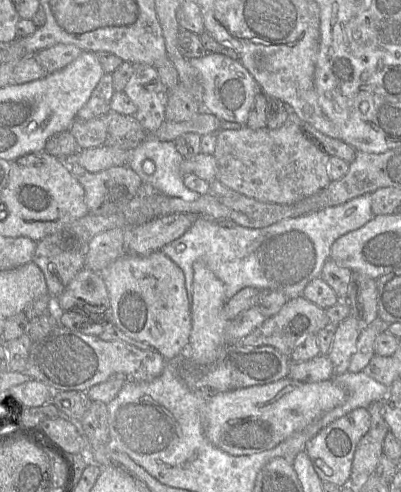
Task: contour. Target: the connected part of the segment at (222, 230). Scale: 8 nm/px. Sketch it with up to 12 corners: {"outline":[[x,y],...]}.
{"outline":[[371,193],[264,228],[199,216],[161,251],[224,283],[292,299],[335,240],[374,216]]}

